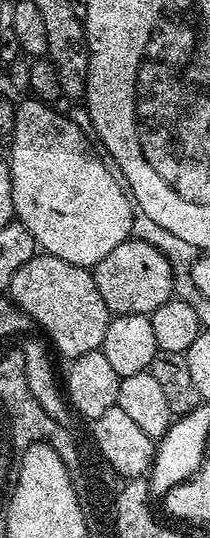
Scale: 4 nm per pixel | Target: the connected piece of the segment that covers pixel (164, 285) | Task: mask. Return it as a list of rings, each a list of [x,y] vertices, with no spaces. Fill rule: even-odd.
[[[129,239],[122,242],[106,259],[94,266],[94,276],[102,299],[106,299],[109,314],[143,313],[151,315],[173,300],[172,265],[156,245],[148,241]]]

